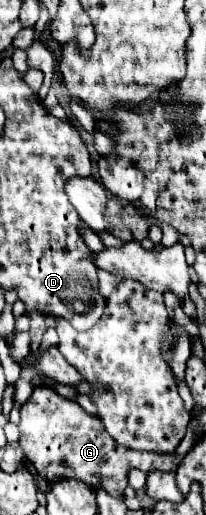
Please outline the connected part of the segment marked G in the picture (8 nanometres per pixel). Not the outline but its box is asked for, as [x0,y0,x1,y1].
[19,387,179,497]

